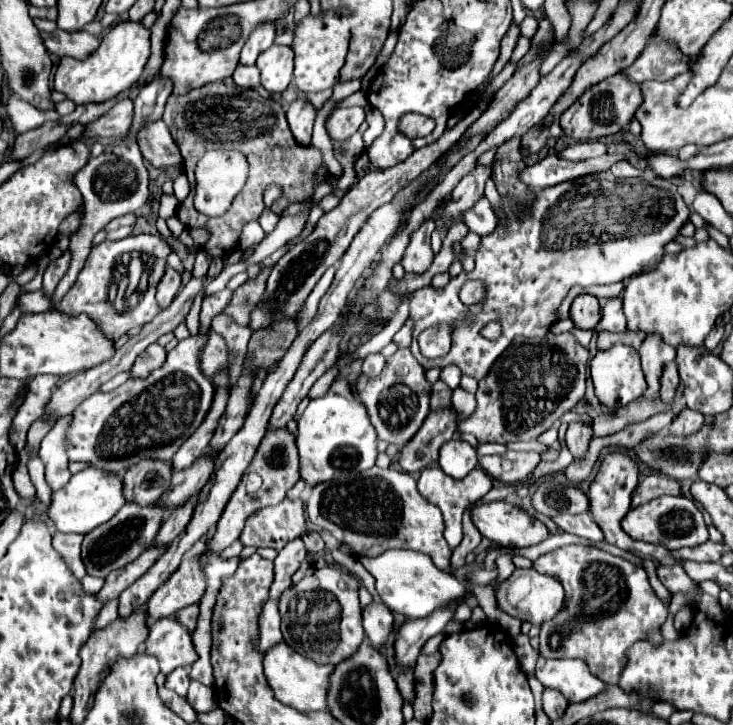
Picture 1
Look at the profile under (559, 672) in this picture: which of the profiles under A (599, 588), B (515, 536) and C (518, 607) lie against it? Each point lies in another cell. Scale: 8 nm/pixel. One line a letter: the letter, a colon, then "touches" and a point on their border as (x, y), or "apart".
A: touches (581, 660)
B: apart
C: apart

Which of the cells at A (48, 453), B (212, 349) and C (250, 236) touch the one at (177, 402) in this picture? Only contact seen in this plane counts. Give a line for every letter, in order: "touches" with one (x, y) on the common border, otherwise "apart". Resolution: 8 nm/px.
A: touches (64, 439)
B: touches (198, 359)
C: apart

